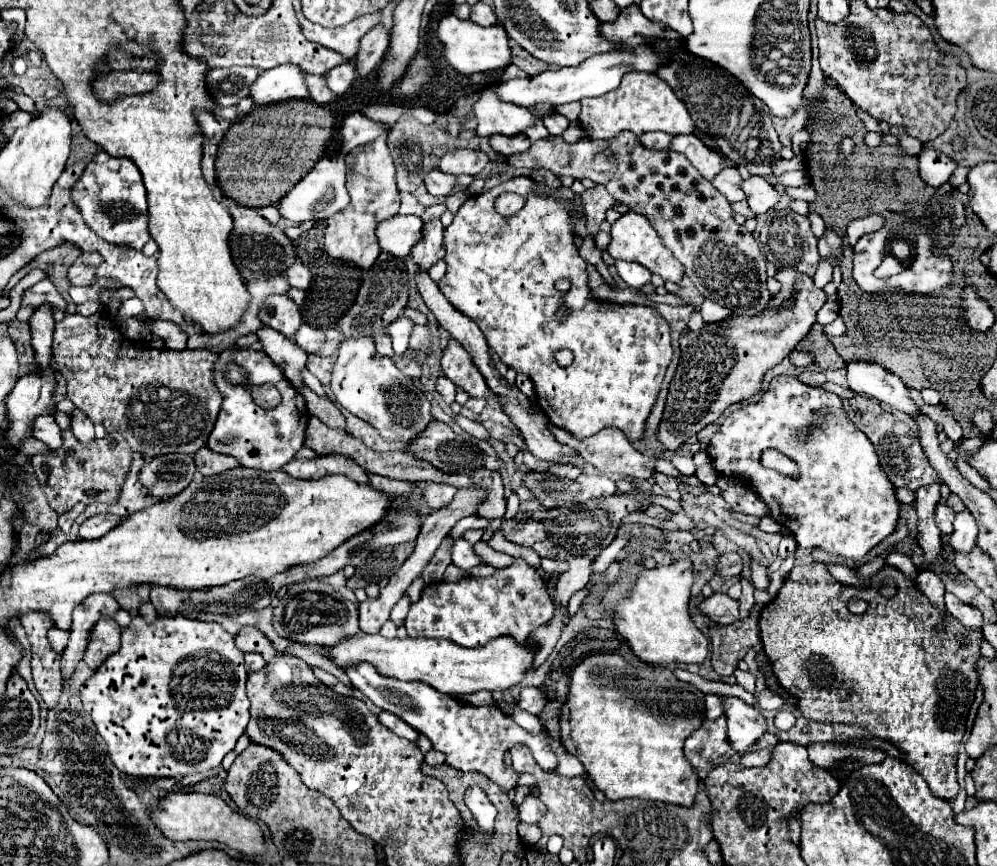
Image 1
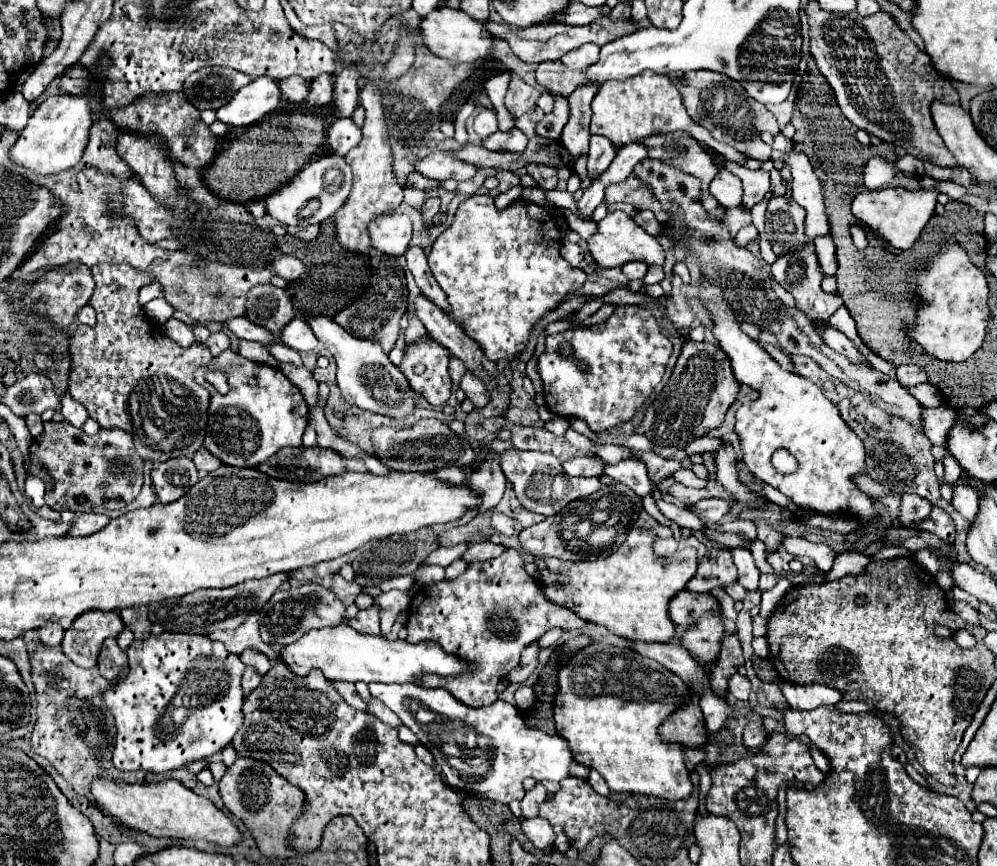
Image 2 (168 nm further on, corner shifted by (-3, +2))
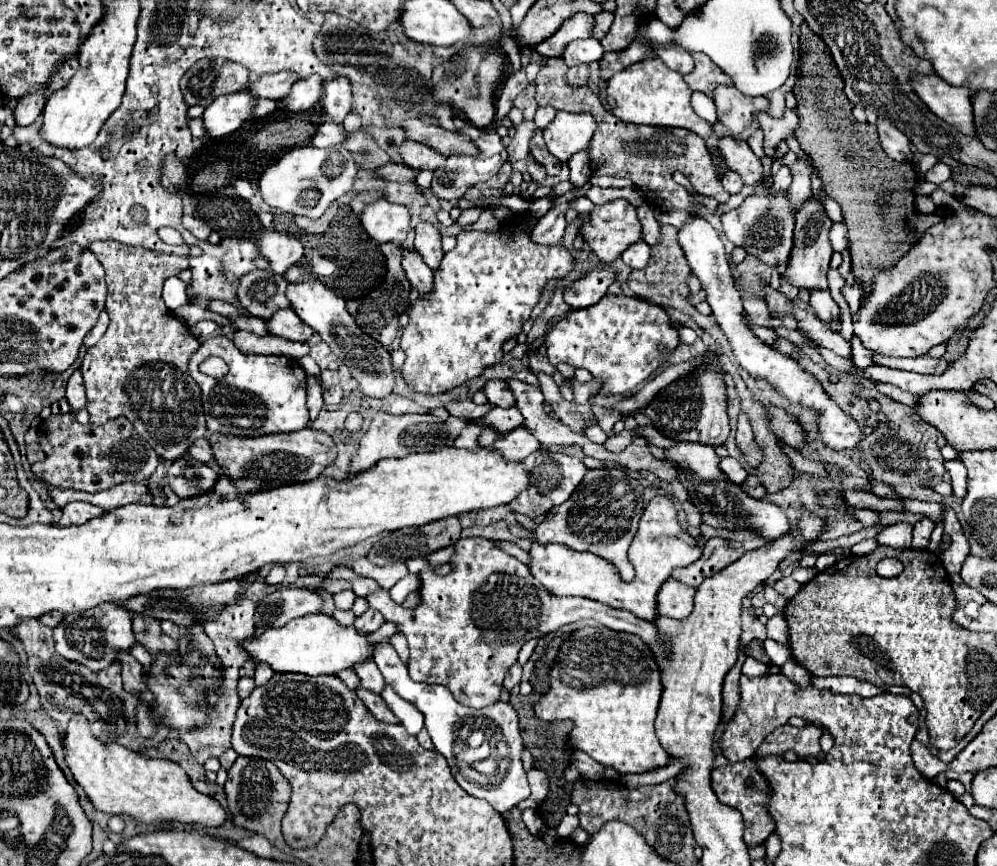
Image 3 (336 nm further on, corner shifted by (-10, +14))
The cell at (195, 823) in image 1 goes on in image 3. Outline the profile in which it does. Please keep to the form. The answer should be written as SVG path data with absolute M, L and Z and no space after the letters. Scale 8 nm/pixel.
M73 714L61 740L65 764L73 772L75 782L85 790L91 804L107 814L125 814L141 822L181 822L201 826L221 826L227 818L221 804L205 794L199 794L185 770L159 758L147 758L141 752L131 752L121 744L103 744L91 730L83 714Z

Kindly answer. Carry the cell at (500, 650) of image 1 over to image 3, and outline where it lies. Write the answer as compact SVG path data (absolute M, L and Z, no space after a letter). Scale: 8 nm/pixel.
M309 614L303 618L295 618L281 628L259 630L253 638L243 642L243 650L249 654L251 662L267 664L273 672L299 672L307 676L319 674L337 674L343 668L351 668L355 662L365 662L373 658L375 646L369 646L367 636L353 630L353 626L343 628L335 622L335 618L325 614Z

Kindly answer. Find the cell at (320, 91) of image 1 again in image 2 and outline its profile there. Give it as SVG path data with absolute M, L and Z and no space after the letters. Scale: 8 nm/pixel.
M292 76L292 78L286 78L286 80L280 80L280 86L282 86L282 98L284 100L290 100L290 102L306 102L308 94L310 94L310 84L308 80L300 78L300 76Z

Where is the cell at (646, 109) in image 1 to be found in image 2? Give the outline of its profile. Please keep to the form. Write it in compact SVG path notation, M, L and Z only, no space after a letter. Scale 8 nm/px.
M640 72L624 82L604 82L604 86L598 88L598 94L592 100L590 132L610 138L614 142L614 146L618 146L618 148L624 144L636 142L636 140L644 140L652 134L668 134L668 132L676 132L676 130L688 132L698 142L720 152L726 160L734 160L738 164L742 164L742 160L744 160L744 154L740 154L738 150L734 150L728 144L716 142L712 138L712 134L708 134L708 130L704 130L700 124L696 124L688 116L688 112L682 104L682 96L676 90L676 86L672 86L668 76L662 76L656 72Z

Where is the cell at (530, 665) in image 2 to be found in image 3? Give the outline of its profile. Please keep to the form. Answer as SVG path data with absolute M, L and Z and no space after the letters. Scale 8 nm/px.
M515 664L509 672L507 672L507 676L505 676L505 680L503 680L503 688L505 690L511 690L513 686L517 686L519 682L521 682L521 666L519 664Z

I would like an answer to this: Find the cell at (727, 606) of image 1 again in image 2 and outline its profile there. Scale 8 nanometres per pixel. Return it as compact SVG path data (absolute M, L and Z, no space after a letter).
M682 590L670 602L670 610L668 612L670 612L672 622L676 622L678 626L692 626L706 612L722 614L722 606L720 606L720 602L712 594Z

